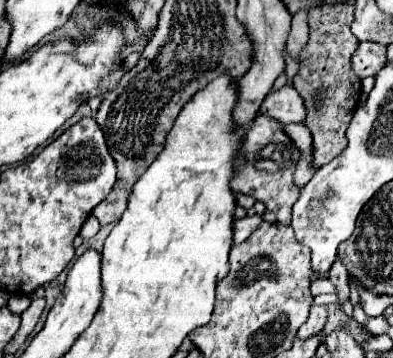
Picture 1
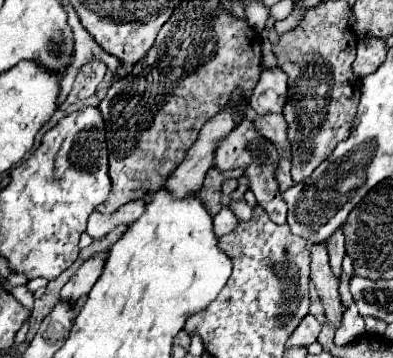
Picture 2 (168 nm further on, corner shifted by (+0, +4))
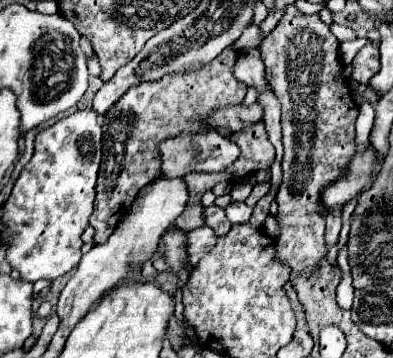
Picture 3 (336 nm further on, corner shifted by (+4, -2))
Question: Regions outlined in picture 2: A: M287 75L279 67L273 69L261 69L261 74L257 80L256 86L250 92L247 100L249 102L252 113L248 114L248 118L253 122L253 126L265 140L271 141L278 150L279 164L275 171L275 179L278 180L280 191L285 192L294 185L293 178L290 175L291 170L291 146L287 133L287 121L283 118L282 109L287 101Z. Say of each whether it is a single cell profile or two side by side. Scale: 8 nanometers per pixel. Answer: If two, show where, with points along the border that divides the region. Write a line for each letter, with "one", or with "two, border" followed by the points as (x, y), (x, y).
A: two, border (252, 113), (257, 115), (267, 112), (281, 113)

